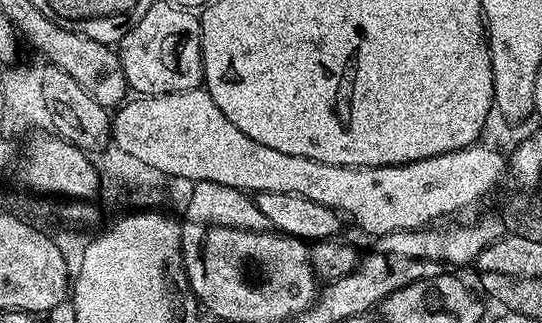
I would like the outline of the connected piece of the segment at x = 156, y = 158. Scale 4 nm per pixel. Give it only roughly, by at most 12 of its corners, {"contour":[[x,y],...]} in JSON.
{"contour":[[202,86],[127,99],[113,147],[328,206],[370,238],[487,199],[446,154],[332,166],[252,142]]}

